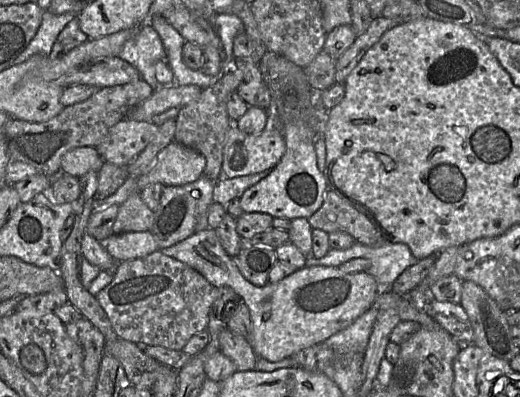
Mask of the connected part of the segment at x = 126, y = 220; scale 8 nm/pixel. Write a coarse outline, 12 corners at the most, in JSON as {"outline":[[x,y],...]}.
{"outline":[[137,191],[119,206],[113,233],[150,231],[153,211]]}

